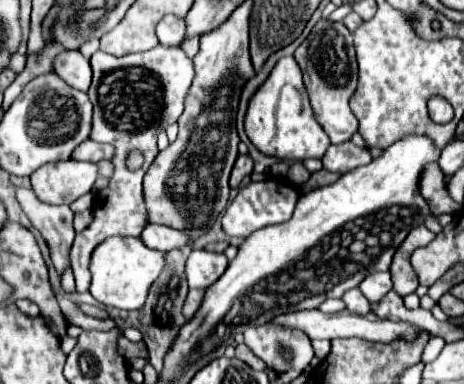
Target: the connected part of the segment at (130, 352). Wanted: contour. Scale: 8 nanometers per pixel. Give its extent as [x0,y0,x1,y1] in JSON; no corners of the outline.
[118,337,148,359]

